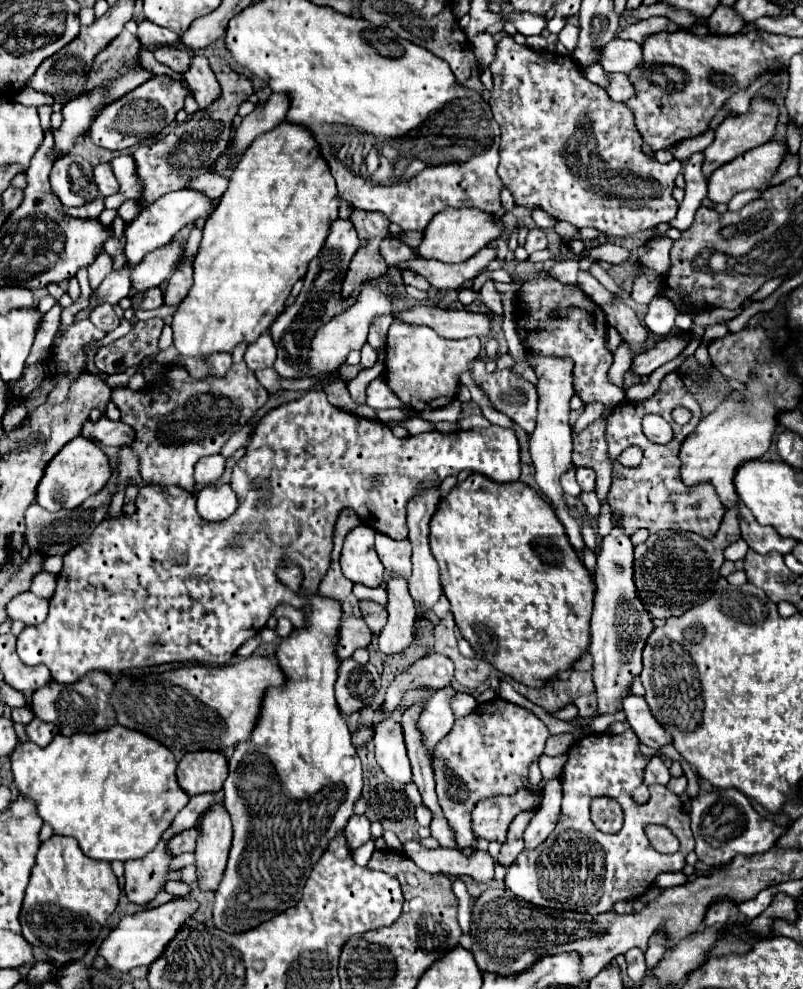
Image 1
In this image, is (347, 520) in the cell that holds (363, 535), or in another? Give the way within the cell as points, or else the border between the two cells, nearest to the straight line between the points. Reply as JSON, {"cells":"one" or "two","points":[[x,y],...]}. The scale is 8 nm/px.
{"cells":"two","points":[[339,561],[343,543],[348,532],[363,523]]}

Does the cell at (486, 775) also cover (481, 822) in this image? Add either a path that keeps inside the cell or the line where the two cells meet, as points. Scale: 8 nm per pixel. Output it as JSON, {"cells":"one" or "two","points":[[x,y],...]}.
{"cells":"two","points":[[477,839],[477,836],[473,833],[471,823],[471,813],[476,804],[486,798],[511,796],[518,791],[518,788],[530,786]]}

